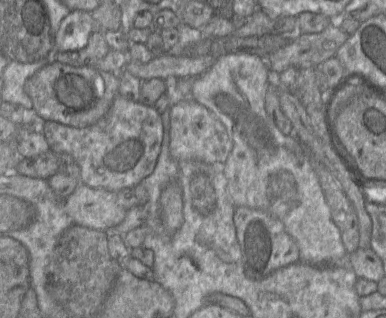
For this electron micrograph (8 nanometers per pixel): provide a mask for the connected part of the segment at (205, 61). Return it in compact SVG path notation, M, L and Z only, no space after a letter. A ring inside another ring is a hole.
M163 53L145 64L128 61L124 70L141 80L198 77L208 70L216 60L217 57L212 55L173 56Z

